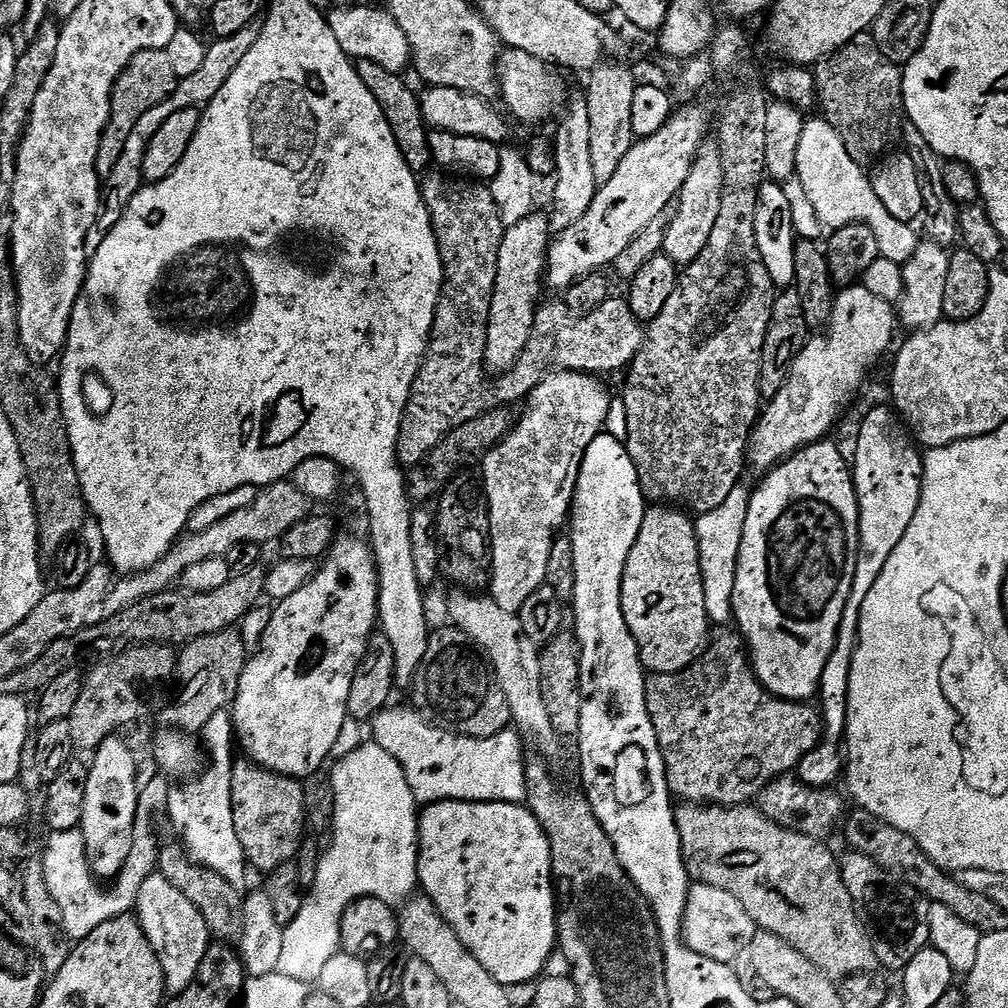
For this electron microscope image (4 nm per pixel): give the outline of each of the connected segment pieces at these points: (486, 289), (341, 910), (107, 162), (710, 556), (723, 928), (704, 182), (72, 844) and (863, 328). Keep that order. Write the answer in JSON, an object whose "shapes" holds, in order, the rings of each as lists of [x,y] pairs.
{"shapes":[[[[432,170],[420,180],[420,193],[426,202],[426,210],[430,214],[432,229],[440,246],[444,263],[444,285],[440,291],[440,301],[436,307],[436,321],[432,327],[432,339],[424,363],[412,387],[408,405],[400,427],[400,446],[398,460],[405,469],[411,470],[448,437],[454,429],[478,418],[489,408],[497,406],[516,406],[521,403],[542,382],[542,378],[550,372],[586,372],[589,374],[605,374],[627,369],[638,350],[644,344],[645,325],[634,314],[627,299],[610,298],[596,312],[586,316],[578,316],[568,309],[567,303],[541,303],[536,309],[536,321],[530,334],[530,342],[520,360],[514,367],[495,377],[496,385],[488,384],[484,355],[486,354],[486,330],[490,318],[490,298],[494,290],[494,278],[498,274],[498,250],[504,237],[504,223],[498,214],[498,202],[494,202],[494,194],[487,183],[477,182],[440,170]]],[[[365,742],[358,746],[358,750],[354,750],[354,754],[346,754],[346,758],[335,761],[331,768],[332,842],[316,868],[312,889],[307,889],[298,918],[284,925],[282,959],[278,962],[278,970],[286,974],[286,978],[298,978],[309,982],[319,981],[326,962],[330,962],[330,958],[334,958],[334,954],[341,951],[342,914],[346,914],[351,904],[361,896],[373,896],[387,904],[400,906],[412,899],[420,882],[418,801],[412,793],[412,787],[406,780],[406,774],[398,758],[394,758],[394,754],[386,754],[386,750],[382,750],[382,746],[374,742]]],[[[147,48],[146,51],[139,52],[128,63],[126,70],[112,88],[112,113],[108,119],[106,130],[102,134],[102,142],[98,146],[96,168],[100,171],[101,177],[108,176],[110,170],[114,170],[114,165],[118,162],[118,157],[122,155],[122,149],[126,146],[130,130],[134,130],[138,118],[142,118],[142,114],[146,114],[146,110],[154,110],[154,106],[158,106],[158,102],[166,102],[166,98],[170,98],[170,94],[174,94],[177,83],[172,63],[163,48]]],[[[743,483],[736,484],[734,490],[730,490],[730,498],[722,502],[709,512],[701,512],[695,517],[696,537],[698,538],[698,554],[700,555],[700,565],[702,566],[702,582],[706,590],[706,614],[709,621],[716,626],[724,626],[733,619],[732,615],[732,595],[734,594],[734,578],[736,577],[736,567],[740,557],[740,547],[742,546],[742,534],[746,526],[746,514],[748,513],[748,501],[750,499],[749,489],[744,489]]],[[[693,883],[688,890],[687,902],[684,904],[684,942],[692,952],[702,954],[703,957],[713,958],[714,961],[733,963],[747,949],[749,942],[756,936],[756,923],[750,918],[742,904],[732,894],[726,893],[716,886]]],[[[705,139],[696,151],[686,182],[682,182],[680,195],[674,204],[672,221],[666,230],[663,255],[678,266],[694,263],[698,254],[706,250],[710,234],[714,234],[714,222],[718,222],[718,210],[722,210],[722,150],[715,139]]],[[[159,775],[140,789],[132,852],[124,864],[124,871],[115,877],[113,884],[116,885],[109,892],[100,888],[101,881],[90,866],[83,831],[66,830],[52,832],[49,835],[48,845],[42,853],[44,873],[50,894],[54,894],[54,900],[62,910],[62,924],[69,940],[73,942],[85,940],[90,934],[94,934],[94,930],[98,930],[98,926],[102,926],[102,922],[110,922],[110,918],[129,915],[135,909],[136,899],[142,890],[142,882],[146,882],[146,878],[157,871],[161,845],[156,844],[156,812],[160,814],[165,811],[170,789],[169,777]]],[[[848,286],[837,291],[826,331],[809,339],[792,364],[786,386],[763,405],[756,427],[748,437],[747,463],[771,470],[801,448],[825,439],[840,411],[863,386],[876,359],[891,346],[892,327],[897,324],[897,309],[878,298],[878,294],[870,294],[863,286]]]]}

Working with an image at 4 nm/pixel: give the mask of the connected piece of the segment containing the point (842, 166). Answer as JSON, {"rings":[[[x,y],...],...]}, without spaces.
{"rings":[[[823,118],[809,119],[802,130],[802,139],[798,142],[796,155],[795,179],[802,182],[806,195],[810,198],[810,206],[818,210],[818,218],[825,229],[835,230],[851,224],[865,224],[874,230],[874,238],[880,243],[880,256],[890,258],[890,262],[903,265],[914,258],[914,250],[918,250],[922,236],[913,225],[906,220],[899,220],[882,206],[878,194],[874,194],[874,186],[869,173],[850,154],[846,154],[846,146],[842,146],[842,138],[838,138],[838,130],[830,126]]]}

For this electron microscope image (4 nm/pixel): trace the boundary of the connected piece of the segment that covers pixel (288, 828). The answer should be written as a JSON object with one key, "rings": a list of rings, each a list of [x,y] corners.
{"rings":[[[240,758],[233,766],[233,812],[238,839],[245,851],[245,858],[253,869],[261,874],[273,872],[278,866],[293,863],[300,852],[300,843],[306,840],[304,788],[295,776],[283,776],[255,764],[253,760]]]}

